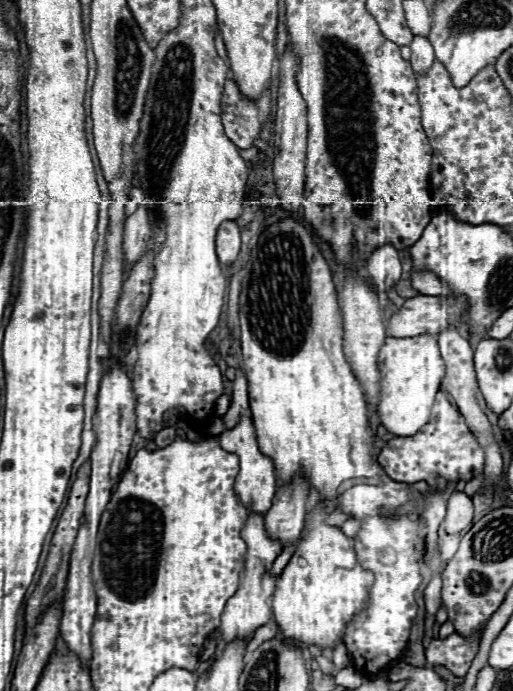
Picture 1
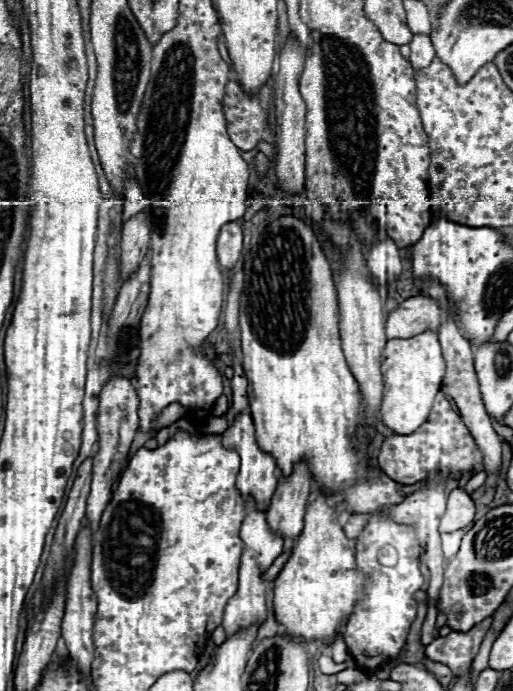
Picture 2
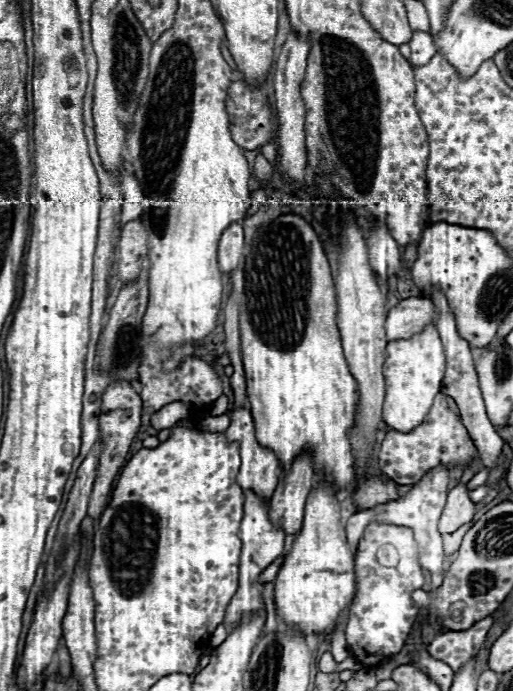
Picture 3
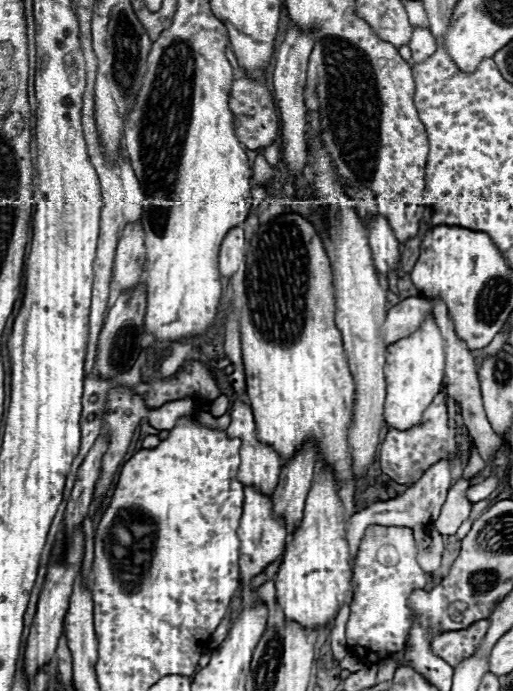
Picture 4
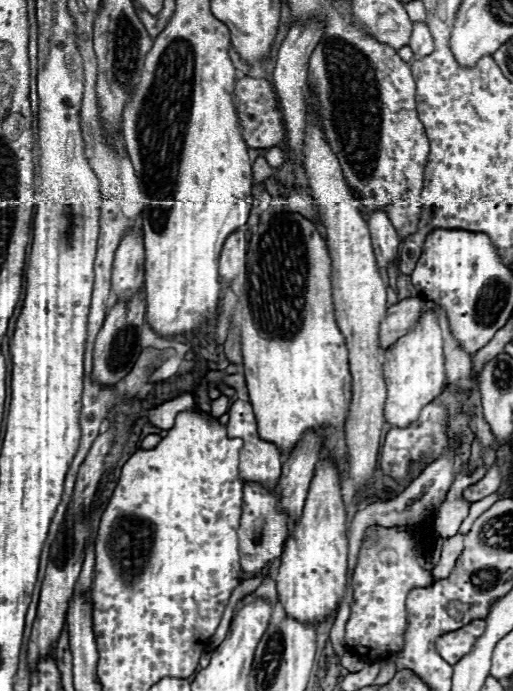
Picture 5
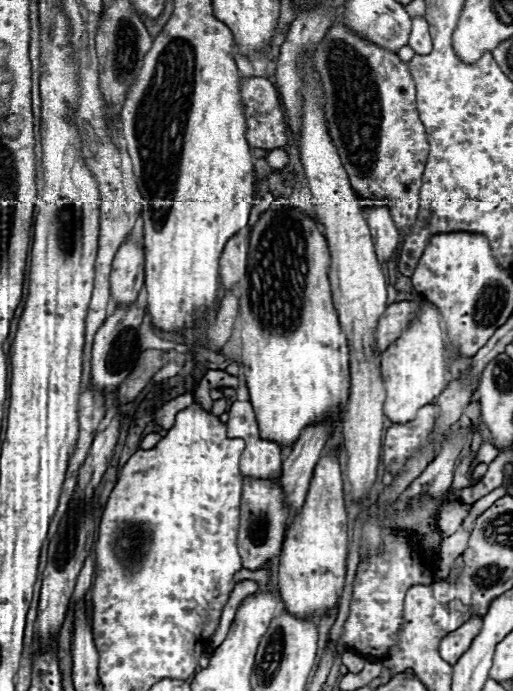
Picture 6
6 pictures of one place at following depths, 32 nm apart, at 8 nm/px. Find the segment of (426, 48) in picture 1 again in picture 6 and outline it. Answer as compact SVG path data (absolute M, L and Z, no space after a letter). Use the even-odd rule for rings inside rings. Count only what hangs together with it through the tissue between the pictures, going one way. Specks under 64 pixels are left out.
M420 16L412 18L412 34L410 34L408 46L416 54L430 54L430 50L432 50L432 38L430 38L430 32L428 32L428 24Z

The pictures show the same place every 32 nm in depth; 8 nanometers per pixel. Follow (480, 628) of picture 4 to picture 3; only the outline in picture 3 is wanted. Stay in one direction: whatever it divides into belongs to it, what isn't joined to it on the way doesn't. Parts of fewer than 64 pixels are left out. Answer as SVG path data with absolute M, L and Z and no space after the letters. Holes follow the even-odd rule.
M488 616L482 622L476 622L468 630L448 631L444 634L437 635L430 642L428 652L434 658L444 660L450 668L460 668L472 656L478 654L480 646L486 640L486 634L488 634L490 626L492 626L492 618Z

